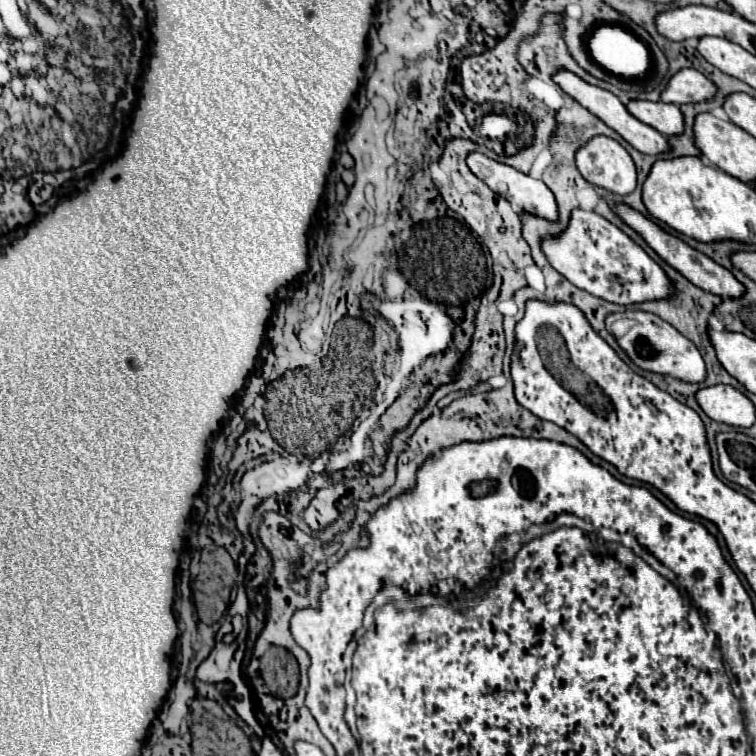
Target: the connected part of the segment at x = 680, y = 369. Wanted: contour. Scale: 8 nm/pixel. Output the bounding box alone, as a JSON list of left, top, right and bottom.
[618,312,706,384]

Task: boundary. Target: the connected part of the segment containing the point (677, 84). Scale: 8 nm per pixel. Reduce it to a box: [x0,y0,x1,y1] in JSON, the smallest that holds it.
[660,68,716,104]

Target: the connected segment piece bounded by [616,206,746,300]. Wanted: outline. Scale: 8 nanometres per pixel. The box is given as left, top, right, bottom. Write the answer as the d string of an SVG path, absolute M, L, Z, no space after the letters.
M616 206L616 212L618 212L618 216L620 216L628 226L632 226L638 234L644 236L644 240L650 244L650 248L652 248L664 262L668 262L672 268L676 268L676 270L678 270L684 278L688 278L694 286L698 286L698 288L702 288L702 290L706 290L706 292L712 292L712 294L716 294L716 296L730 298L730 300L736 300L736 298L742 298L742 296L744 296L746 288L734 278L734 274L732 274L730 270L722 268L720 264L716 264L716 262L710 260L708 256L700 254L698 250L690 248L690 246L684 244L680 238L666 234L664 230L660 230L654 222L650 222L646 216L638 214L636 210L630 210L628 206Z

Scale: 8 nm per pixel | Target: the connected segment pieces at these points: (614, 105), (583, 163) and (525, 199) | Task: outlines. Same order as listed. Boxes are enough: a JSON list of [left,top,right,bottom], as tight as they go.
[[554,70,670,154],[576,136,636,196],[466,152,558,222]]

